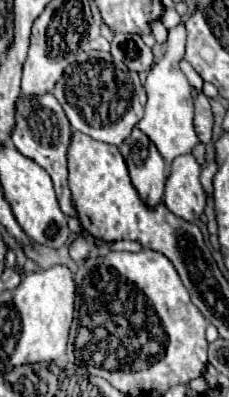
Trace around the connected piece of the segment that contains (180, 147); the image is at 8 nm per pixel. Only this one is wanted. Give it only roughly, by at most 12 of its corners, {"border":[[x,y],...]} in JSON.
{"border":[[186,26],[169,30],[146,78],[138,128],[172,166],[192,154],[192,88],[180,70]]}

